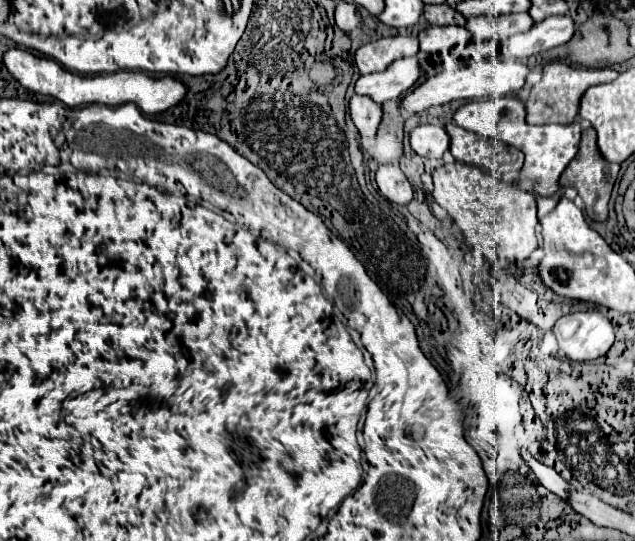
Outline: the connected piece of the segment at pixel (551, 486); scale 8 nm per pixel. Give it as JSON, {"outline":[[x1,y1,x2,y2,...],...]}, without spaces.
{"outline":[[525,457,525,459,527,459,527,463,529,463,529,467,533,467,533,473,537,475,537,479,539,479,551,493,555,493,557,497,561,497,561,499,565,499,565,501,571,499,571,495,569,495,569,493,571,493,571,485,569,485,565,479,561,479,555,469,551,469,551,467,535,461,533,457]]}

